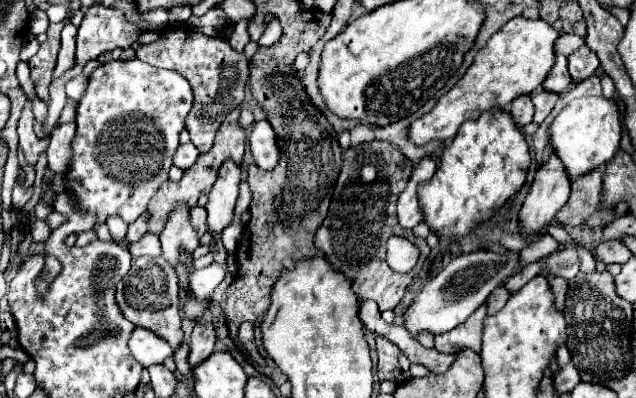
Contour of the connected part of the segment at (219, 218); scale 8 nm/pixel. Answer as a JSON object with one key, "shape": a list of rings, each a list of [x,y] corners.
{"shape":[[[224,161],[224,165],[218,171],[218,179],[212,185],[208,193],[208,225],[210,233],[222,233],[224,227],[230,225],[234,215],[234,203],[238,197],[238,185],[240,185],[240,165],[234,161]]]}

